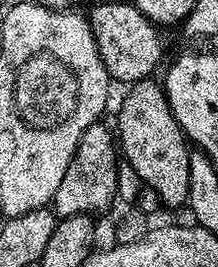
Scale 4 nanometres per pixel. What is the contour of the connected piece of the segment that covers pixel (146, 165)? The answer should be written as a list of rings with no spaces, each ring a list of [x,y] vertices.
[[[147,79],[129,86],[126,98],[122,101],[122,110],[118,113],[118,129],[116,125],[116,141],[120,146],[121,156],[128,163],[132,163],[132,171],[142,181],[147,190],[150,189],[166,205],[186,205],[188,199],[188,163],[192,152],[186,140],[176,115],[172,115],[172,107],[166,98],[166,90],[154,79]]]

